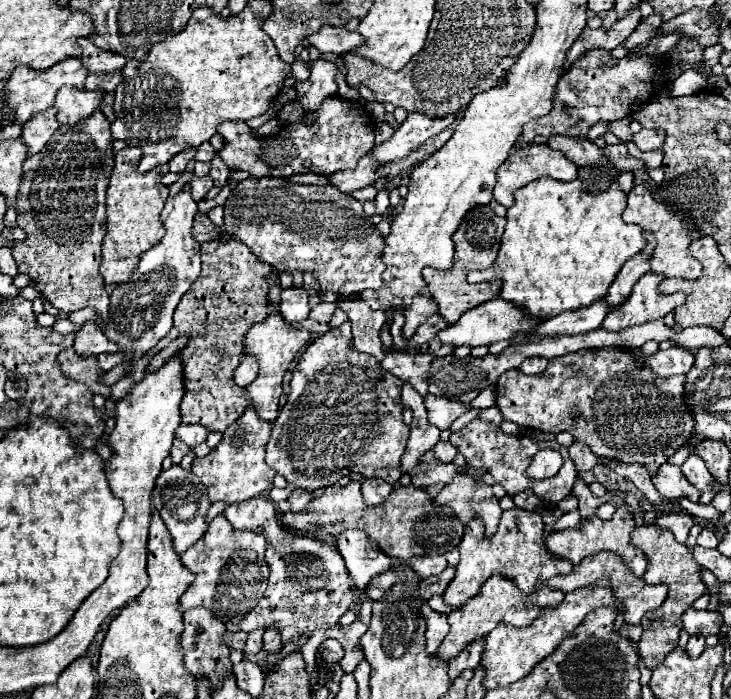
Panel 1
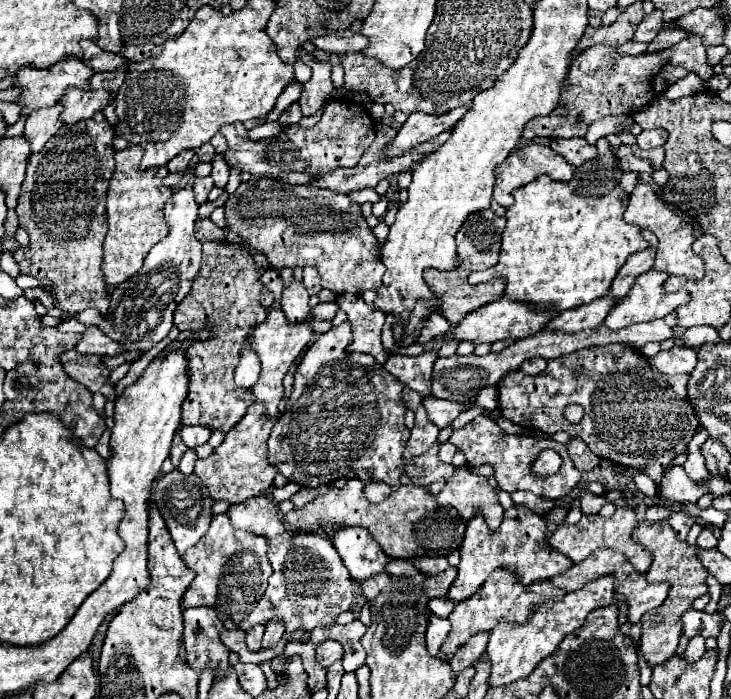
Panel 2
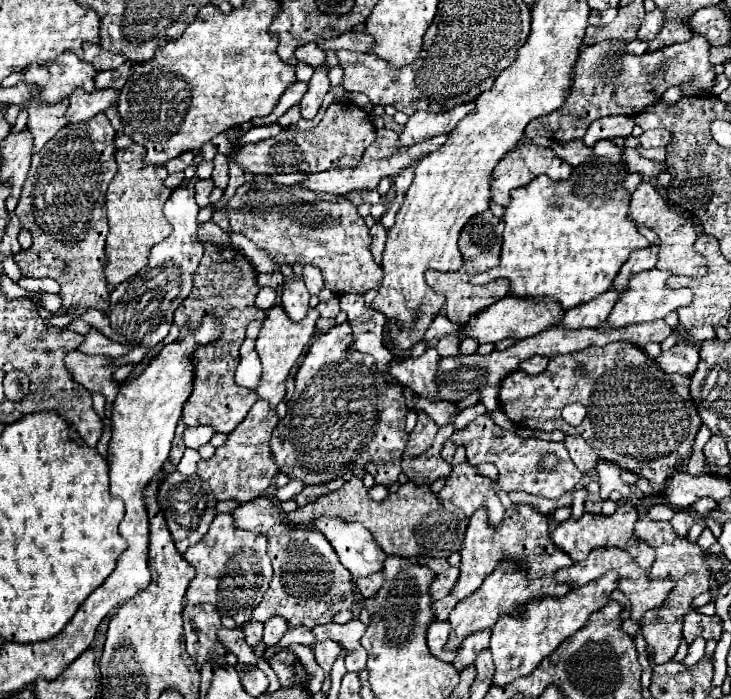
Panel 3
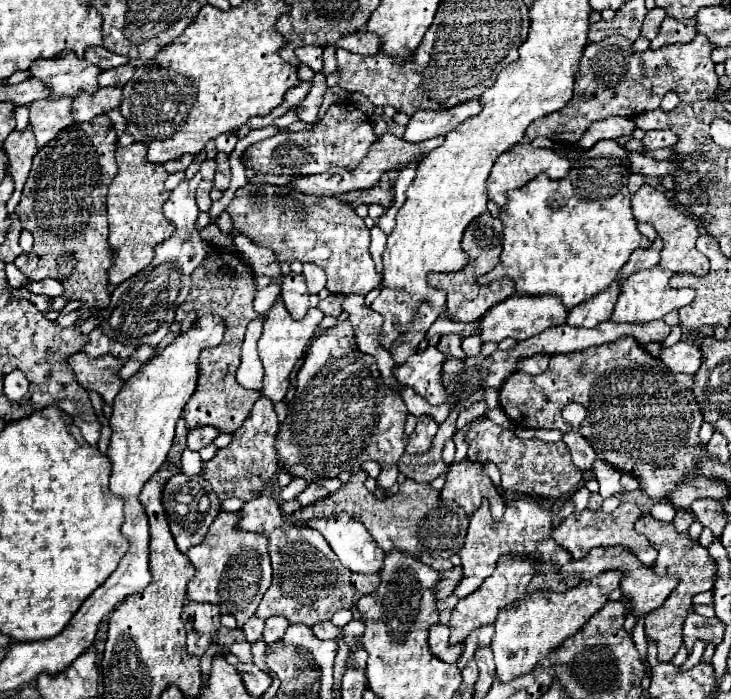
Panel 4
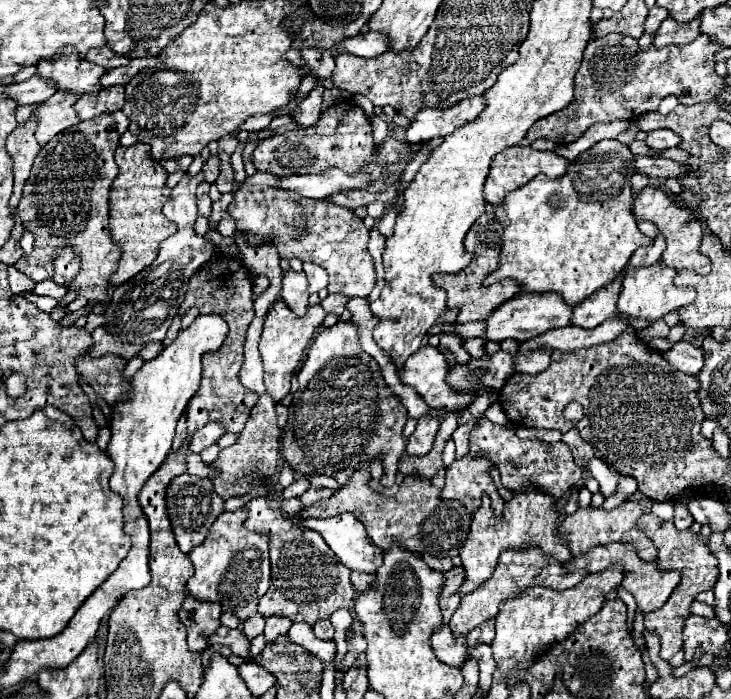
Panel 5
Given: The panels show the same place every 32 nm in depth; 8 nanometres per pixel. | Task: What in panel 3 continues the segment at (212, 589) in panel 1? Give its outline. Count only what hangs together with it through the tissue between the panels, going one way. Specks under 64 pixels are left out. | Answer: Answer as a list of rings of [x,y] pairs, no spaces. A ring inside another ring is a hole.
[[[230,512],[218,514],[208,534],[184,552],[184,558],[196,568],[196,576],[186,590],[186,604],[214,604],[222,616],[232,616],[238,626],[248,622],[272,578],[266,546],[264,536],[236,528]]]

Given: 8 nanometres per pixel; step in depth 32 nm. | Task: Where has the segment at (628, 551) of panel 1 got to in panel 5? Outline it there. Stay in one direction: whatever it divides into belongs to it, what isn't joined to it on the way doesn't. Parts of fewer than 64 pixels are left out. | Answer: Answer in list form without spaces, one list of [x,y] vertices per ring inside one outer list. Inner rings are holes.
[[[624,502],[614,510],[604,510],[604,508],[578,508],[574,514],[566,516],[564,522],[560,524],[560,532],[566,536],[568,546],[572,550],[574,556],[584,554],[588,548],[598,546],[598,544],[610,544],[610,542],[632,542],[638,548],[638,554],[642,560],[646,562],[654,562],[658,558],[658,550],[652,544],[652,540],[648,540],[648,536],[644,536],[644,532],[640,532],[636,528],[636,520],[644,514],[640,502]]]

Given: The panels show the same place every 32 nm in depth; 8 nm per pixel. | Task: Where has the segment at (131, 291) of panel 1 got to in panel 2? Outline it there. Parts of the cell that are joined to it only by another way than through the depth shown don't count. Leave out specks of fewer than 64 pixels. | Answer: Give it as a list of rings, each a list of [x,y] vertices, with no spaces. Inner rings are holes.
[[[182,188],[172,194],[164,206],[164,218],[170,226],[170,234],[152,246],[144,266],[130,280],[116,286],[116,290],[110,294],[110,308],[106,312],[106,318],[112,324],[108,336],[112,340],[132,340],[136,350],[142,352],[156,346],[170,332],[172,314],[190,292],[202,258],[202,242],[198,242],[194,236],[198,204],[194,200],[192,188]]]

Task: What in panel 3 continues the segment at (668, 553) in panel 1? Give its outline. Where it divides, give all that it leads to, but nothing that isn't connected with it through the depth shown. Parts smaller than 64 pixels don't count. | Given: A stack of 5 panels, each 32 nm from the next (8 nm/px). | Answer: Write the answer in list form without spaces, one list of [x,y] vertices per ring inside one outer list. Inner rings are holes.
[[[640,518],[636,522],[634,534],[640,536],[646,544],[650,544],[656,550],[656,562],[652,566],[654,578],[672,578],[676,582],[674,590],[666,598],[666,602],[653,610],[649,610],[641,618],[643,636],[646,638],[648,650],[654,650],[654,662],[664,664],[672,660],[676,654],[680,640],[682,640],[682,620],[688,614],[692,606],[692,598],[708,592],[712,584],[712,568],[706,564],[706,550],[702,550],[698,544],[678,536],[670,522],[654,522],[650,518]]]

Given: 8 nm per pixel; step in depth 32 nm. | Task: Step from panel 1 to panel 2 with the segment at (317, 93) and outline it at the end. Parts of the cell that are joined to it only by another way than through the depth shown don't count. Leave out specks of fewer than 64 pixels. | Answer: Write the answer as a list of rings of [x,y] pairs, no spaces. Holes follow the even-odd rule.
[[[302,51],[301,60],[312,68],[312,78],[304,84],[304,90],[300,96],[300,108],[304,116],[312,116],[322,108],[324,98],[334,90],[330,80],[332,64],[314,62],[305,51]]]

